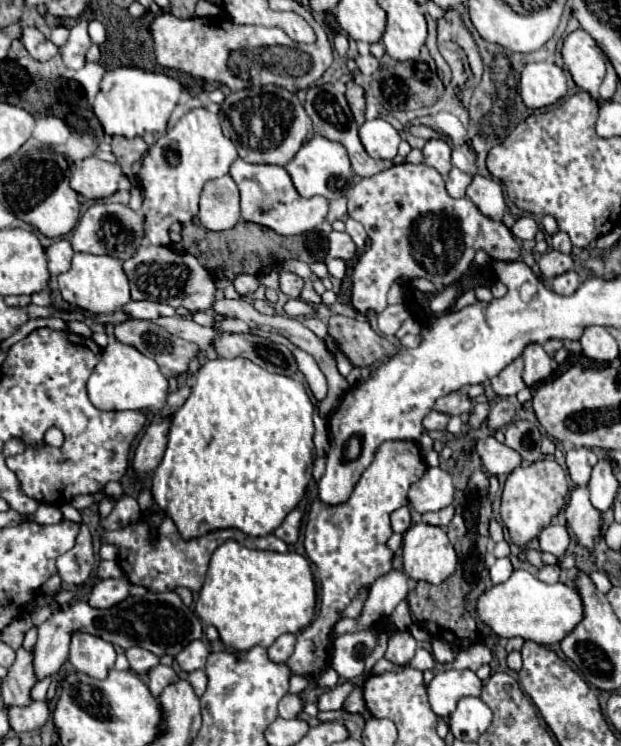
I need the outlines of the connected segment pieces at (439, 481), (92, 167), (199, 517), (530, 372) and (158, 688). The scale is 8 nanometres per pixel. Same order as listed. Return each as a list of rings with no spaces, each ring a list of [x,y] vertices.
[[[440,467],[428,469],[408,491],[408,501],[418,513],[440,511],[454,499],[452,475]]]
[[[86,157],[72,167],[70,187],[86,199],[104,199],[116,193],[118,181],[122,177],[120,165],[106,163],[96,157]]]
[[[214,359],[200,367],[192,393],[172,415],[168,445],[152,475],[152,495],[188,541],[216,529],[240,529],[250,537],[272,533],[298,505],[312,479],[314,405],[300,381],[268,373],[246,359]]]
[[[538,343],[526,345],[526,349],[522,353],[522,359],[524,359],[524,375],[522,375],[522,379],[524,379],[524,383],[528,387],[534,387],[536,383],[540,383],[546,377],[550,377],[552,359],[542,349],[542,345],[538,345]]]
[[[156,665],[148,671],[148,687],[154,697],[158,697],[164,691],[164,687],[176,679],[178,679],[178,675],[174,673],[174,669],[166,667],[166,665]]]

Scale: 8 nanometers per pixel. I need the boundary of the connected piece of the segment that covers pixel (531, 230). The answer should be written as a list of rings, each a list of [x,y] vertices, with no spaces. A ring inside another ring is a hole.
[[[520,217],[520,219],[516,219],[516,223],[514,223],[514,227],[512,227],[514,237],[518,237],[518,239],[522,239],[522,241],[534,239],[536,231],[538,231],[538,225],[536,225],[536,221],[530,219],[530,217]]]

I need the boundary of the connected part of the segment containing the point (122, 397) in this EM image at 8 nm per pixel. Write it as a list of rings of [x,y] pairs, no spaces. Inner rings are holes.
[[[112,341],[102,349],[102,359],[88,379],[90,401],[102,411],[122,411],[122,409],[142,409],[158,411],[166,403],[168,381],[160,373],[154,359],[142,355],[132,345]]]

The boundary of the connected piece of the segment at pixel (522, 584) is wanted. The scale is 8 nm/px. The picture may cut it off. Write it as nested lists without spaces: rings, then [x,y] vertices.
[[[518,569],[506,583],[494,585],[478,597],[476,613],[484,625],[488,625],[496,635],[504,639],[522,637],[540,645],[552,645],[562,641],[578,625],[582,619],[582,601],[574,587],[564,583],[548,585],[532,573]]]

